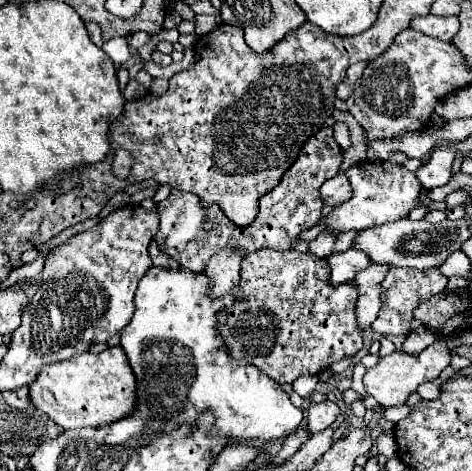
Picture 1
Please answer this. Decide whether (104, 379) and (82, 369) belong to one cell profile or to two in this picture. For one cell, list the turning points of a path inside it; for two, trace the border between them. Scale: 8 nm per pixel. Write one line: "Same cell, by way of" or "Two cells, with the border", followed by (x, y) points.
Same cell, by way of (93, 377)

